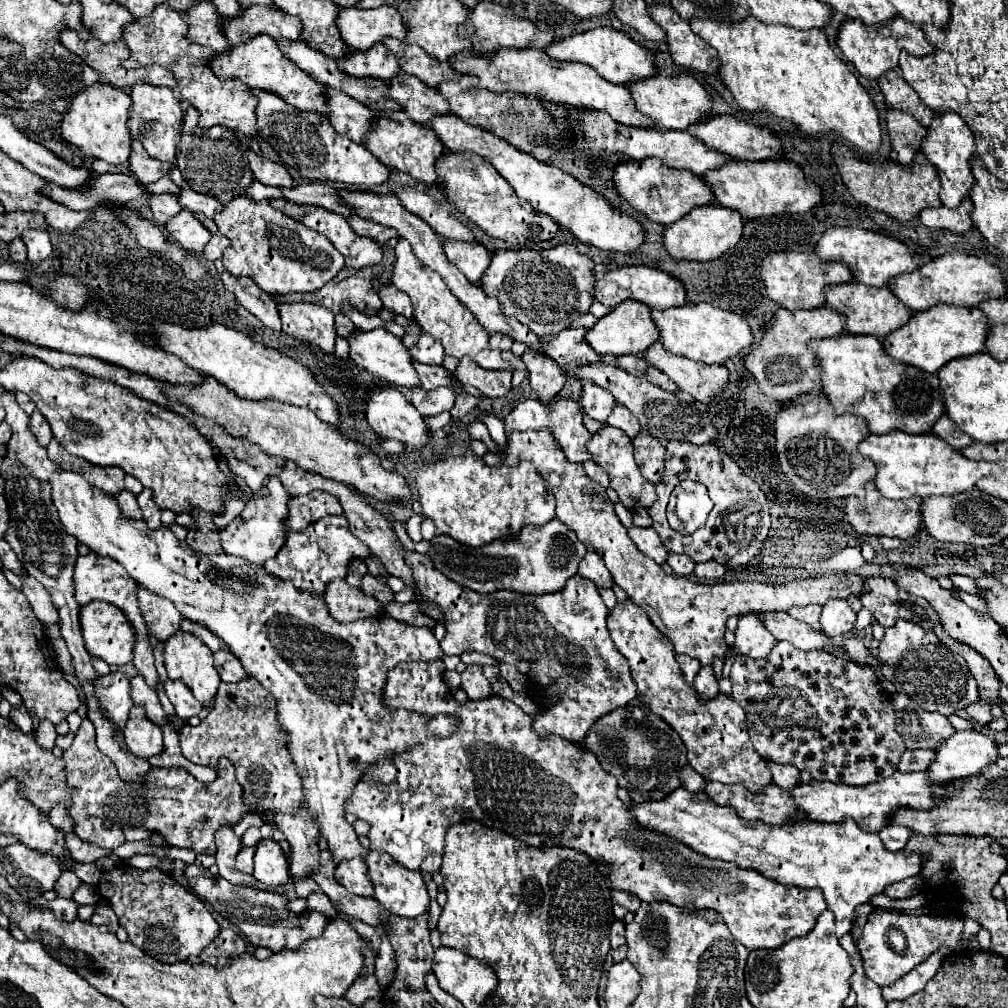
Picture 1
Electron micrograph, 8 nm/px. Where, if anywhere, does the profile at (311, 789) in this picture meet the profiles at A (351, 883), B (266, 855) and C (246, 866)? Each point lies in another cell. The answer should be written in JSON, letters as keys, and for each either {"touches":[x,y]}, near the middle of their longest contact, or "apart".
{"A":{"touches":[350,857]},"B":"apart","C":"apart"}

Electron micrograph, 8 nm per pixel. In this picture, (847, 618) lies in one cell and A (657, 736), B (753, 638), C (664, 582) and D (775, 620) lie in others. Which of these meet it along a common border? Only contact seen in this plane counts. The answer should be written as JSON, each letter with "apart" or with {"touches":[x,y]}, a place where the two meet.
{"A":"apart","B":"apart","C":{"touches":[833,598]},"D":{"touches":[825,634]}}

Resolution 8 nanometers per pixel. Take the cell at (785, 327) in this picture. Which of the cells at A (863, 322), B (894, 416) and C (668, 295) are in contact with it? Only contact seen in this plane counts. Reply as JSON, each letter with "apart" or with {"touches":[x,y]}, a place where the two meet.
{"A":{"touches":[840,313]},"B":{"touches":[815,355]},"C":"apart"}

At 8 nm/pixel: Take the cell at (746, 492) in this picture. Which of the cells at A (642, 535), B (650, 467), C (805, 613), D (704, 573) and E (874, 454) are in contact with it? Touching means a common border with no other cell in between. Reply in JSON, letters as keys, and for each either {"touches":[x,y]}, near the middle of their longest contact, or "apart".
{"A":{"touches":[660,539]},"B":{"touches":[663,462]},"C":"apart","D":{"touches":[714,560]},"E":"apart"}

